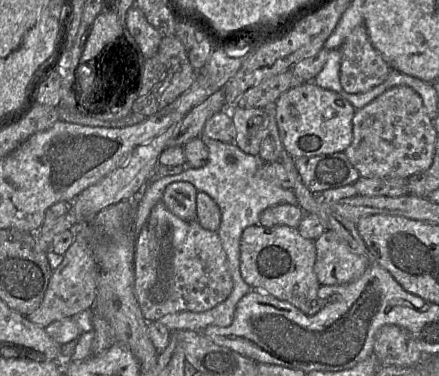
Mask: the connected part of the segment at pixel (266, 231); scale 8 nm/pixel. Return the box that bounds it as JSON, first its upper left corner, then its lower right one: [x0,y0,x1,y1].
[240,225,321,315]

